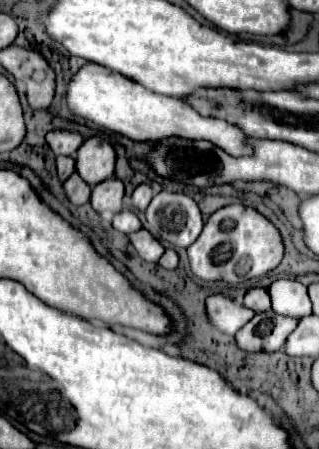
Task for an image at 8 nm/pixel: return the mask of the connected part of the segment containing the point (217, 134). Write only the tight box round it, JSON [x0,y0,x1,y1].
[67,62,247,156]

